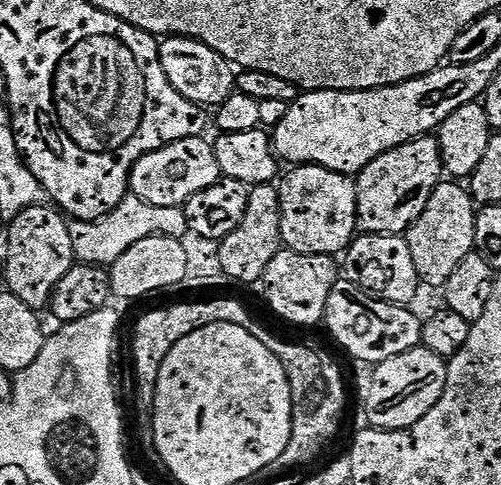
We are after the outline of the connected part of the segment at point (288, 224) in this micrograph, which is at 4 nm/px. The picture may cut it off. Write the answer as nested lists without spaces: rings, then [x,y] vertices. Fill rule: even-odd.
[[[296,165],[289,171],[278,183],[283,246],[298,253],[333,257],[347,251],[358,231],[355,182],[347,175],[315,165]]]

